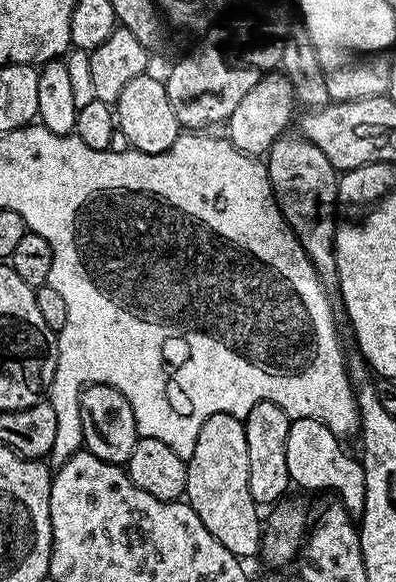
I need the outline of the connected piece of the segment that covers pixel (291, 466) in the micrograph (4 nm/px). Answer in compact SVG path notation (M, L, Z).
M302 418L291 421L285 446L288 474L295 487L306 490L336 490L350 519L361 521L366 497L366 481L361 461L350 456L342 446L343 441L319 419Z

